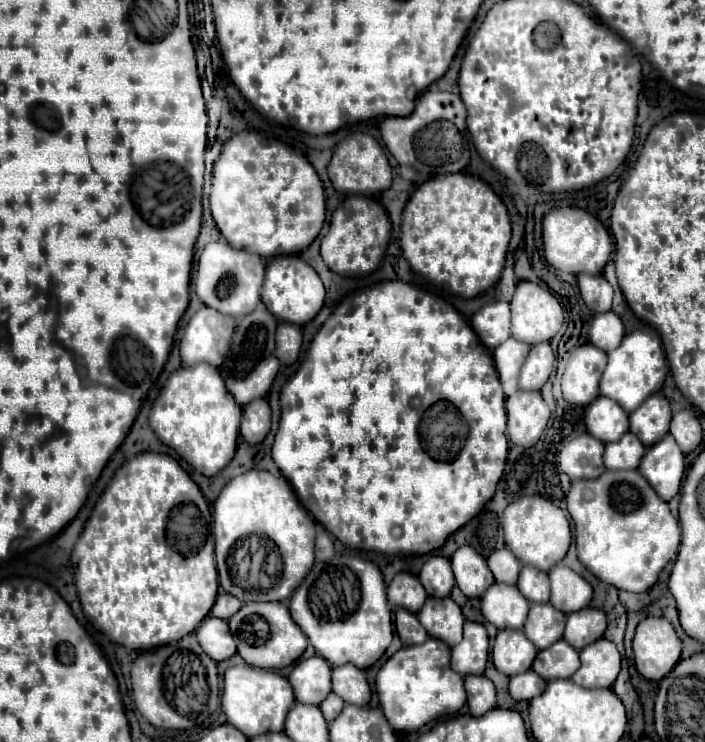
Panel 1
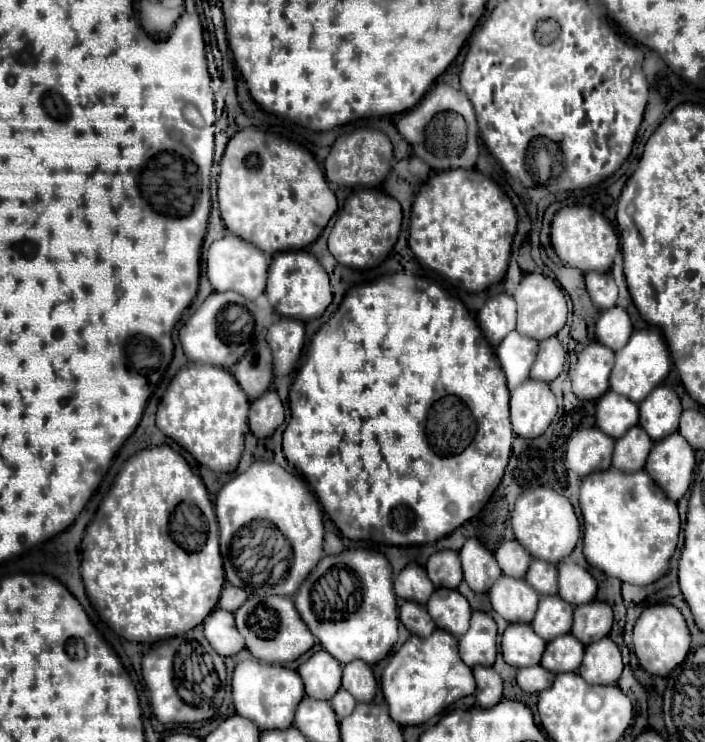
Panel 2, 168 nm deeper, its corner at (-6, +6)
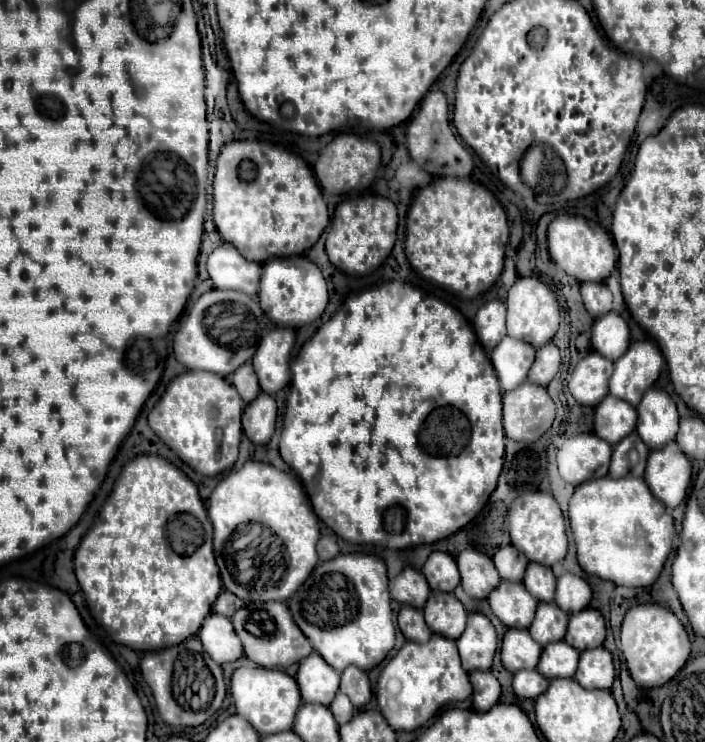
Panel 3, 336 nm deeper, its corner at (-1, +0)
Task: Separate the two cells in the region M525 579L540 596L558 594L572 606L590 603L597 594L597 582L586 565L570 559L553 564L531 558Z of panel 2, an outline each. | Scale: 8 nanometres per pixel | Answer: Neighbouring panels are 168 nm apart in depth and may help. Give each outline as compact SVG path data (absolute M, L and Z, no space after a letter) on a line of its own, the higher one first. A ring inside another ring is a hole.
M531 558L526 572L526 581L540 596L553 596L557 591L557 564L548 563L541 559Z
M565 559L557 563L557 591L564 602L580 606L595 600L597 582L586 565Z

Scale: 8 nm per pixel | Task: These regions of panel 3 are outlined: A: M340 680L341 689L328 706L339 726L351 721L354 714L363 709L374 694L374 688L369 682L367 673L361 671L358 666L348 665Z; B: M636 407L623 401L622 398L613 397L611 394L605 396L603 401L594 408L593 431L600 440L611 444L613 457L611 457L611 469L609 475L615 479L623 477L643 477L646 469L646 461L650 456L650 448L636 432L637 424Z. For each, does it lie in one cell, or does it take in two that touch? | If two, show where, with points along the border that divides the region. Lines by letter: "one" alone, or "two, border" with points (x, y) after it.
A: two, border (338, 692), (342, 692), (357, 710)
B: two, border (635, 430), (628, 433), (612, 446)

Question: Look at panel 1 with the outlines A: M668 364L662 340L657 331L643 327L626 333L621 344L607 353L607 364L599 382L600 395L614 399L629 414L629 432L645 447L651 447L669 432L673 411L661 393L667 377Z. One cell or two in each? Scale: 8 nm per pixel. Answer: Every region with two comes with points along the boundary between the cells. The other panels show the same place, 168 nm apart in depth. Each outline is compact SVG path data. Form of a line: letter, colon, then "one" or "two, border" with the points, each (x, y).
A: two, border (660, 392), (657, 391), (650, 394), (628, 413)

